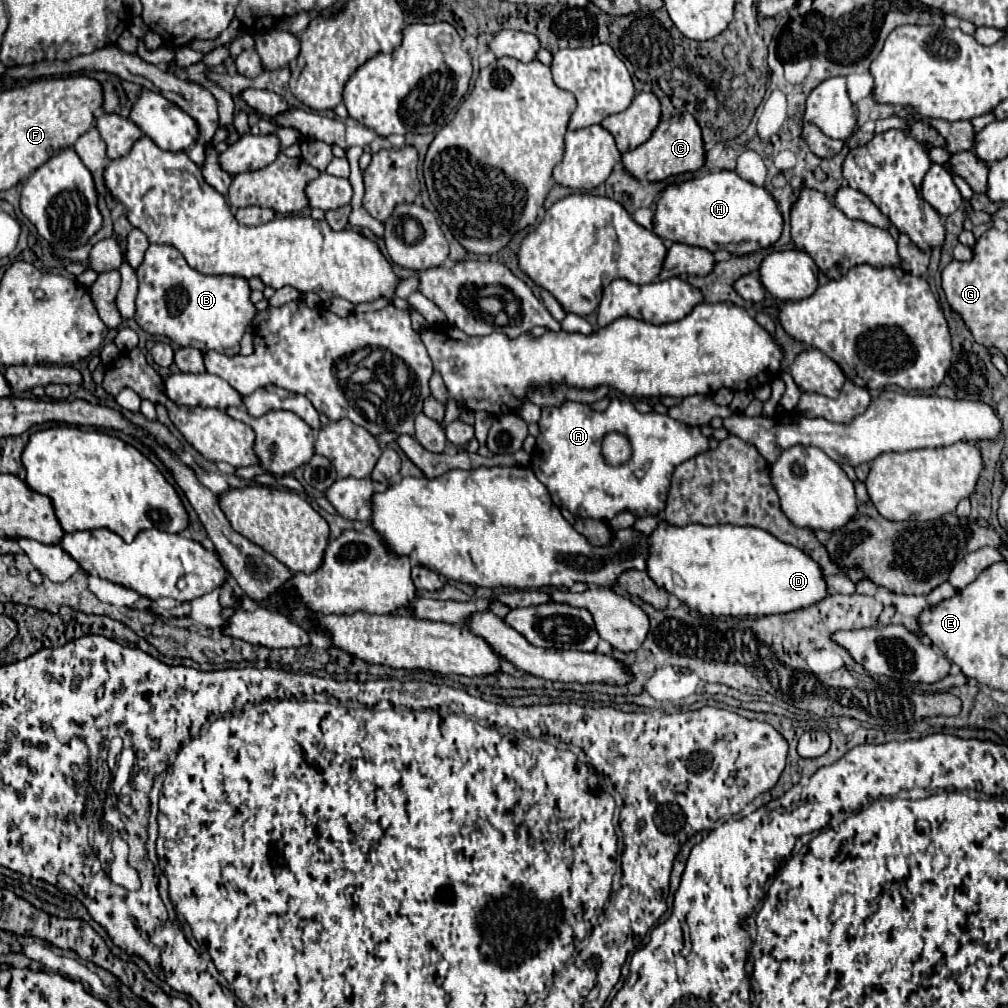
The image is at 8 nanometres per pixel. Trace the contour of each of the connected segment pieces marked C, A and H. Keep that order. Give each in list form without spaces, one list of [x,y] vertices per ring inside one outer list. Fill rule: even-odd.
[[[681,113],[671,117],[669,121],[661,121],[657,129],[653,131],[651,139],[639,145],[633,151],[623,153],[623,165],[625,169],[639,181],[665,181],[669,177],[677,177],[681,173],[693,173],[703,167],[705,161],[705,151],[703,151],[703,141],[701,141],[701,129],[693,115]]]
[[[611,399],[609,407],[603,413],[593,411],[587,403],[565,401],[559,407],[541,409],[537,447],[533,453],[531,469],[537,475],[537,479],[541,479],[541,483],[545,483],[545,487],[553,495],[553,503],[567,507],[573,515],[591,517],[599,521],[611,521],[621,511],[633,511],[637,517],[661,515],[665,509],[665,499],[667,499],[669,479],[673,475],[673,469],[685,459],[691,459],[693,455],[707,451],[707,449],[709,449],[707,437],[701,433],[699,427],[689,427],[685,423],[673,421],[669,415],[639,413],[629,399]],[[609,433],[621,433],[623,437],[629,439],[633,447],[631,459],[619,467],[605,463],[603,453],[601,453],[601,443],[605,435]],[[635,467],[641,467],[645,471],[645,483],[633,475]]]
[[[717,171],[717,173],[709,173],[705,177],[699,177],[695,181],[669,185],[663,191],[663,197],[657,201],[655,215],[657,215],[655,233],[661,239],[669,239],[673,243],[685,243],[691,247],[703,247],[711,253],[719,251],[725,245],[741,243],[741,255],[749,255],[749,253],[767,249],[773,243],[777,243],[781,237],[781,231],[783,231],[783,217],[781,217],[781,211],[779,211],[775,199],[771,197],[771,193],[765,187],[757,187],[757,185],[741,179],[735,171]]]

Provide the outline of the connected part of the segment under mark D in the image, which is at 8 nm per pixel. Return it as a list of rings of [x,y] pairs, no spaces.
[[[665,521],[651,533],[649,537],[651,553],[647,573],[651,579],[673,593],[679,601],[687,603],[691,609],[703,615],[751,615],[765,617],[787,613],[795,609],[811,607],[825,597],[829,597],[829,585],[819,563],[807,555],[803,549],[779,541],[769,531],[759,527],[735,527],[735,525],[689,525],[689,527],[673,527]]]

